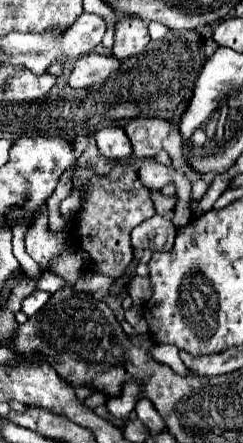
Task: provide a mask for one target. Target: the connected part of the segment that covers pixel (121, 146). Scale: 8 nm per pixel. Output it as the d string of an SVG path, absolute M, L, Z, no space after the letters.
M110 125L110 127L100 129L96 133L96 145L98 145L100 153L104 157L110 157L110 159L124 159L132 153L130 139L128 139L126 131L118 125Z

